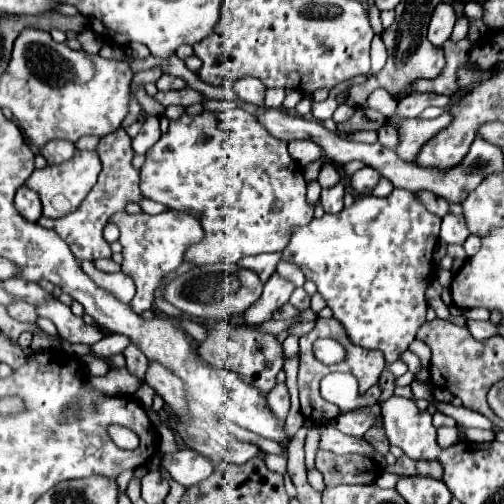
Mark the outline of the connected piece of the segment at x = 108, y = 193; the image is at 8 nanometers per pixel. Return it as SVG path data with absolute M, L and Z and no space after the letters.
M118 128L116 132L112 132L112 136L104 136L98 144L98 156L102 160L102 172L98 176L98 182L94 184L94 188L88 192L88 196L84 198L84 202L80 204L80 208L64 218L46 218L42 216L38 220L40 226L50 228L54 232L58 232L58 236L62 236L66 240L66 244L70 246L72 254L78 260L98 260L98 258L110 258L112 250L110 244L104 240L102 230L104 226L110 222L110 218L116 212L124 212L128 202L140 202L144 196L140 192L140 170L136 170L132 166L132 138L126 134L126 130Z

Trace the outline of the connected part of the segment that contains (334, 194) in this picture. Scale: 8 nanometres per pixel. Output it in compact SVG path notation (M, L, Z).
M338 182L336 186L330 188L322 188L320 194L320 204L326 212L340 212L344 208L344 184Z

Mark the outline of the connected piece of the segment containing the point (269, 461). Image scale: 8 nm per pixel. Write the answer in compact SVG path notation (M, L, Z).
M266 454L265 463L269 470L285 475L287 470L287 460L282 456Z

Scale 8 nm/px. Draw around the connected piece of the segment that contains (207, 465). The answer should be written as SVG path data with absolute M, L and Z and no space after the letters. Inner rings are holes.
M184 448L184 450L178 450L176 454L164 456L162 466L184 488L204 482L214 472L212 462L208 462L208 458L200 456L196 450L190 450L190 448Z

